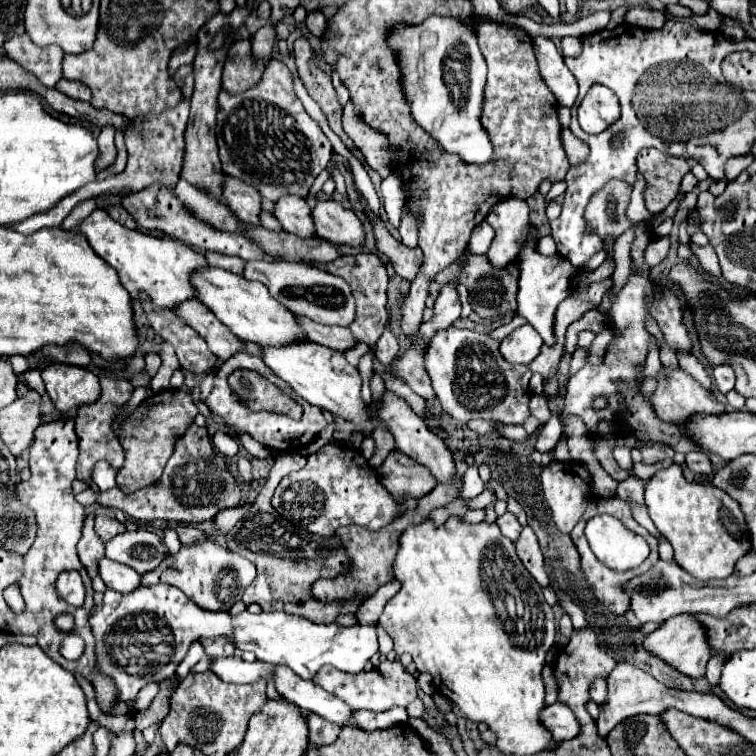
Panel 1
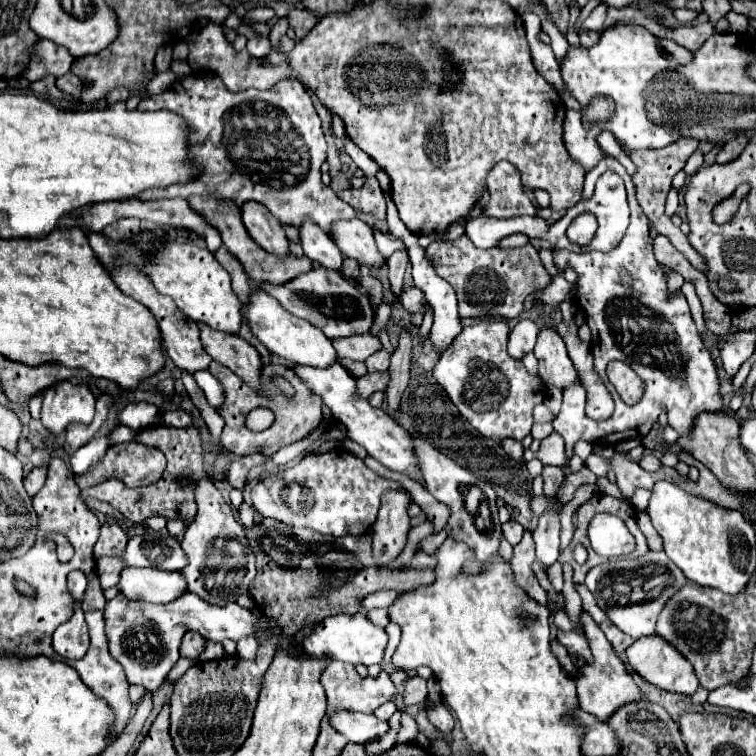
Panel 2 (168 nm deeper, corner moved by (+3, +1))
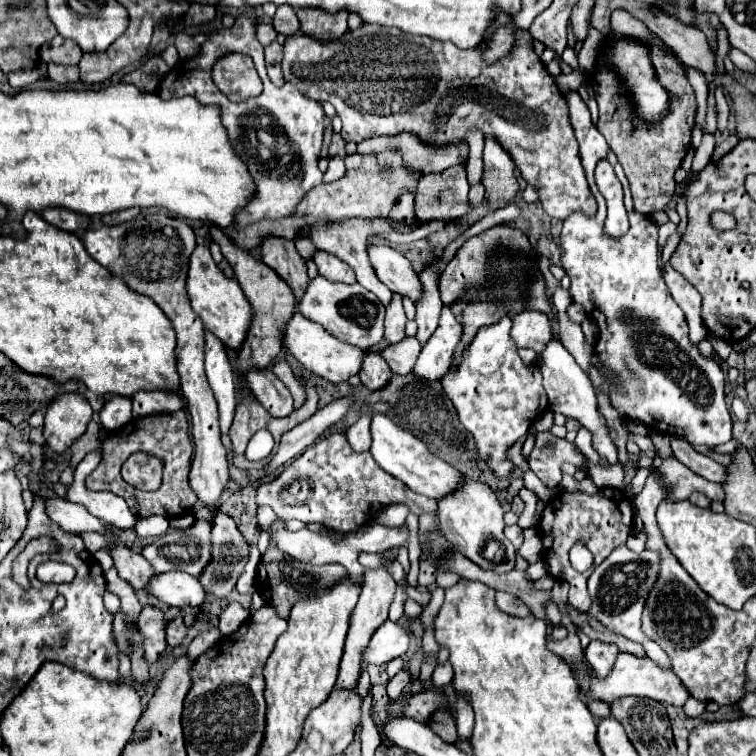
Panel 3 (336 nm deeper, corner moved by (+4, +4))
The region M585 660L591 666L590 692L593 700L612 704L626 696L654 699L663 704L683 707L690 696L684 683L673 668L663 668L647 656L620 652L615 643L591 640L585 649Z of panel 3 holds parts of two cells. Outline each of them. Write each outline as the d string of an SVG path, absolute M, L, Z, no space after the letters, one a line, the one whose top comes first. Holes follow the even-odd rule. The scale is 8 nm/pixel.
M594 639L585 649L585 660L595 673L595 678L603 680L612 671L620 653L615 643Z
M621 652L614 662L614 667L605 679L595 678L592 671L590 676L589 695L593 700L604 701L612 704L613 700L626 696L643 697L654 699L663 704L683 707L690 696L684 683L676 675L673 668L663 668L653 659L647 656L639 656L632 653Z

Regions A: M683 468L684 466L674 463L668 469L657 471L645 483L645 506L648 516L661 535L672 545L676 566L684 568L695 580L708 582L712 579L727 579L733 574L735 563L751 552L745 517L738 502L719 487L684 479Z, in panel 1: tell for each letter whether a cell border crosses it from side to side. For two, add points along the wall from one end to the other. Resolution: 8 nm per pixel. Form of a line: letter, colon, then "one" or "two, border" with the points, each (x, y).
A: one

